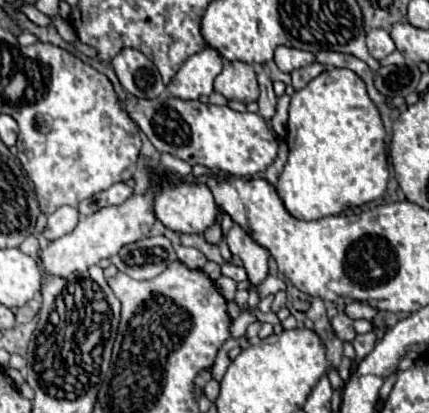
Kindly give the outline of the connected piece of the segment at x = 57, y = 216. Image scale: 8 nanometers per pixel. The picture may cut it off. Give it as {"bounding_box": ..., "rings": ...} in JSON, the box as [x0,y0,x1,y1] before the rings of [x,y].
{"bounding_box":[44,207,78,241],"rings":[[[60,207],[56,213],[48,215],[48,225],[44,229],[44,237],[54,241],[64,233],[70,233],[78,223],[78,211],[74,207]]]}

